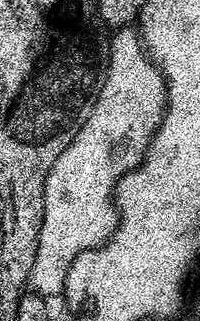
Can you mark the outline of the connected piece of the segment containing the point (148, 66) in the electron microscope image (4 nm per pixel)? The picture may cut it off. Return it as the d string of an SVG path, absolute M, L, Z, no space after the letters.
M119 27L108 43L106 77L92 114L76 138L56 158L44 182L44 218L29 287L40 296L61 297L72 262L80 254L101 248L118 228L118 209L112 199L121 176L146 159L146 151L166 113L166 80L146 54L142 37L133 27Z

